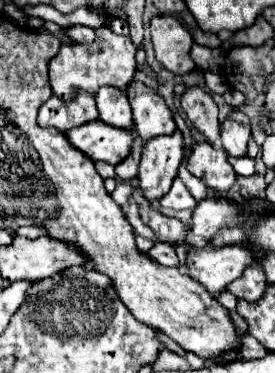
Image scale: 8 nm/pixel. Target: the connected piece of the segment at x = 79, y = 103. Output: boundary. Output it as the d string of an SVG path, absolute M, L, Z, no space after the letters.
M78 91L76 99L72 101L62 101L56 95L52 95L40 107L40 113L38 113L40 127L56 127L62 133L96 119L98 119L98 109L96 109L94 97L88 95L86 91Z

